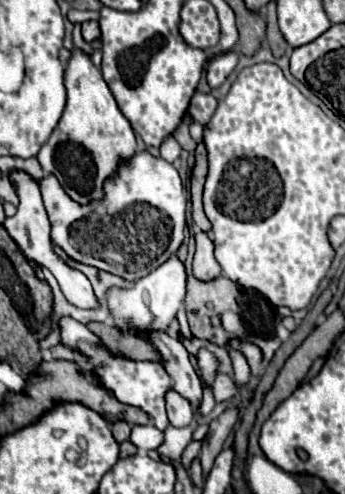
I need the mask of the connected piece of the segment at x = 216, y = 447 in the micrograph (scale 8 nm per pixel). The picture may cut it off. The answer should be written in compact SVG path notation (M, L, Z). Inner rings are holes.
M226 408L216 420L210 422L210 430L208 430L208 434L202 442L202 450L200 450L200 456L198 456L200 464L202 464L204 478L210 474L210 470L214 466L214 460L220 454L222 444L228 438L230 430L234 428L236 420L238 420L238 410L236 408Z

